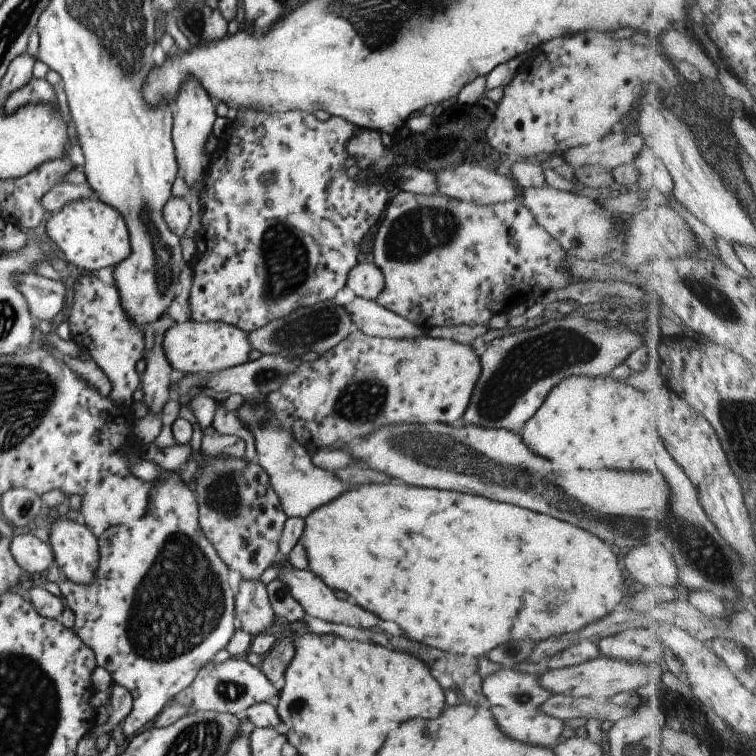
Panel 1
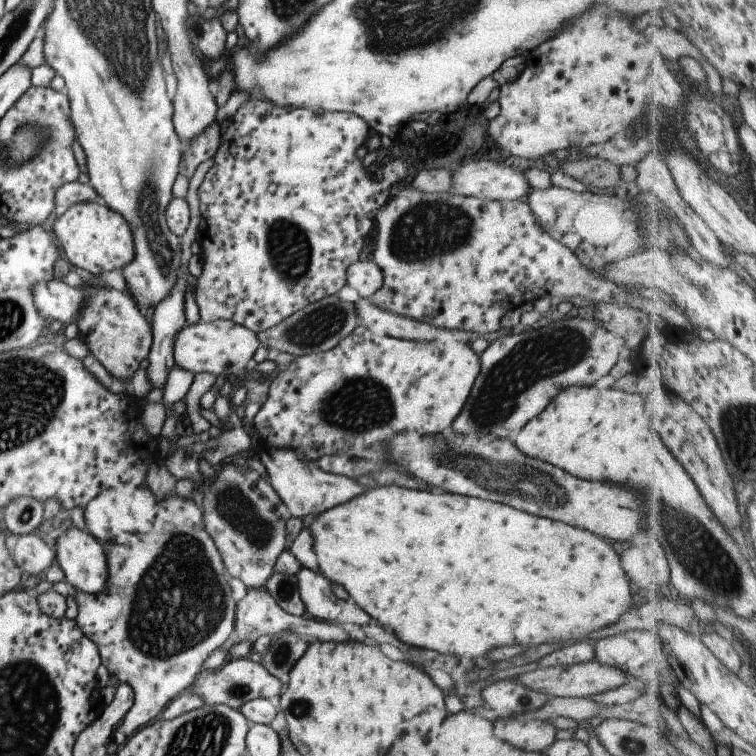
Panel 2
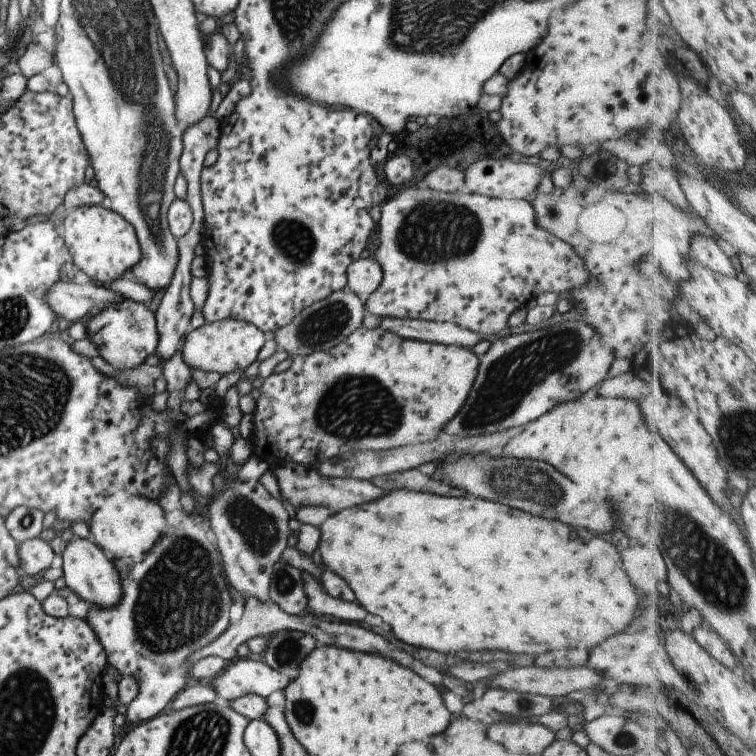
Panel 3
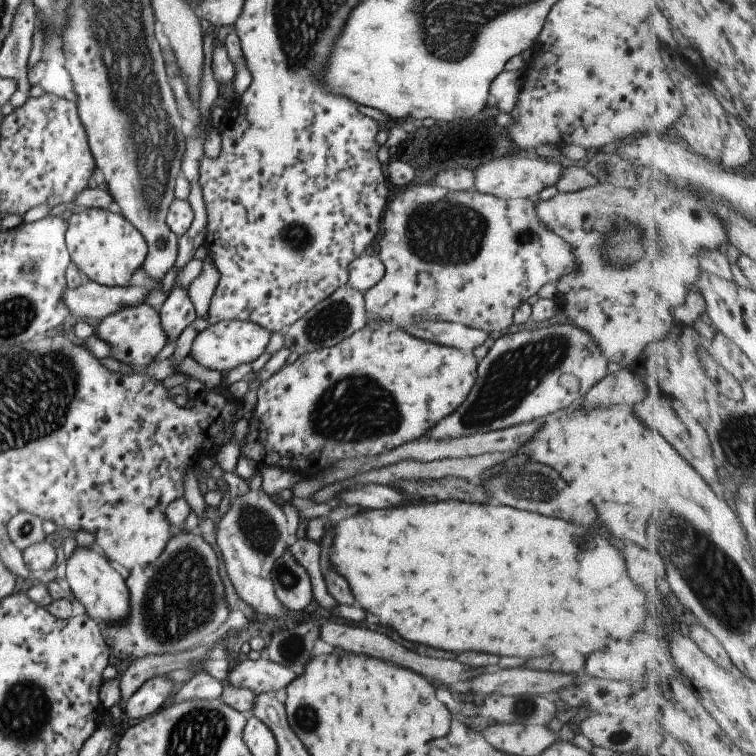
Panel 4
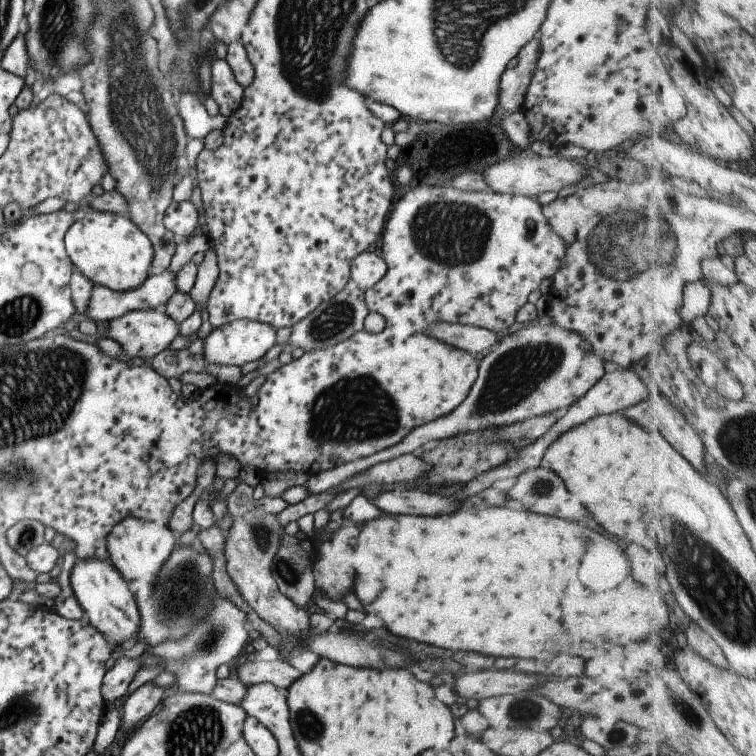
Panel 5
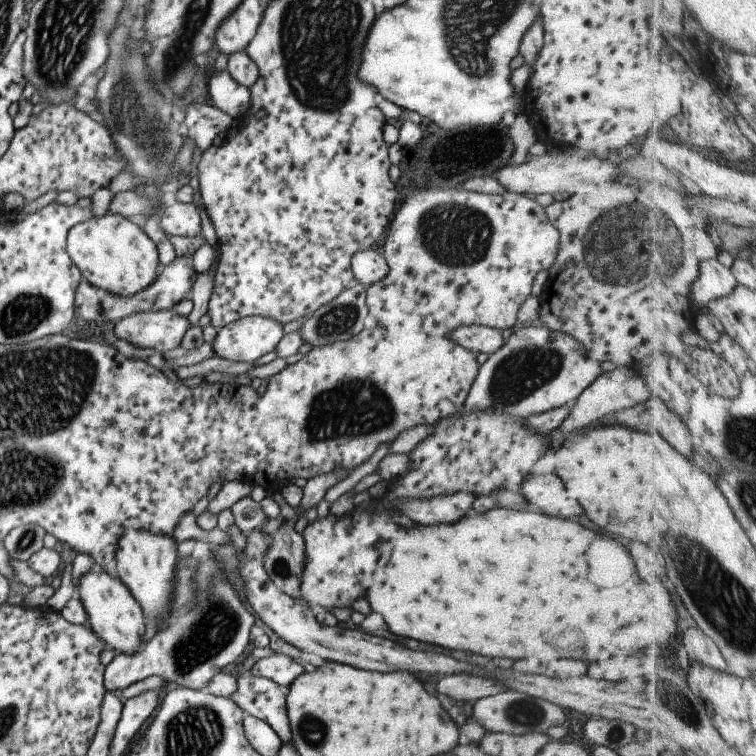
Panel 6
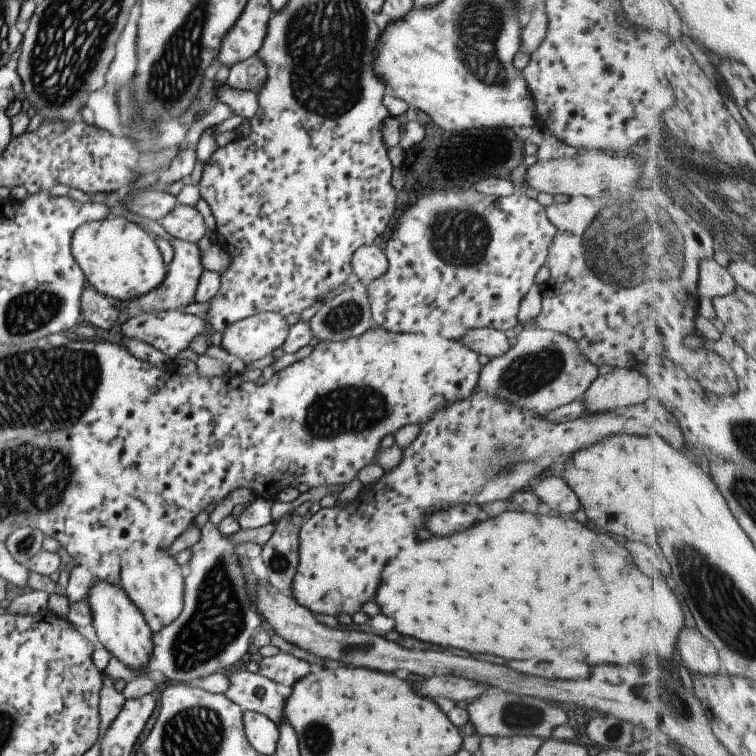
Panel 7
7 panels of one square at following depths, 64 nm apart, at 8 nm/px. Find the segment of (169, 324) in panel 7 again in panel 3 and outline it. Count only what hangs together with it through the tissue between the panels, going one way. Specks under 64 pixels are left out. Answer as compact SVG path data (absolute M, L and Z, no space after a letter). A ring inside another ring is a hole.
M121 298L117 304L105 304L105 310L93 312L93 315L82 321L86 336L97 348L97 356L107 362L107 366L120 370L129 370L139 366L149 354L155 352L157 332L153 312L143 303L129 298Z

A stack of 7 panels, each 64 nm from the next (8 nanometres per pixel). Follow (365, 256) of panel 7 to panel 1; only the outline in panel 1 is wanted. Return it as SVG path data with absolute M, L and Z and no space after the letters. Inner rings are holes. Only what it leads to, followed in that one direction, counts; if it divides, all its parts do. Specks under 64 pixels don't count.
M365 258L349 270L347 286L356 297L374 301L383 289L383 278L377 266Z

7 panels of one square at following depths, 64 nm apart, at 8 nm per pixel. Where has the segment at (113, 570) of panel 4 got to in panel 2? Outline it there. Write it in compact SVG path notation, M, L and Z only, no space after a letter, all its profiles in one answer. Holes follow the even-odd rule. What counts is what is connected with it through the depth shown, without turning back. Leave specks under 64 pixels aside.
M75 526L63 530L61 535L55 539L55 564L63 572L63 580L71 584L73 588L89 594L101 594L107 578L107 564L105 564L105 553L102 546L85 529L77 529Z

